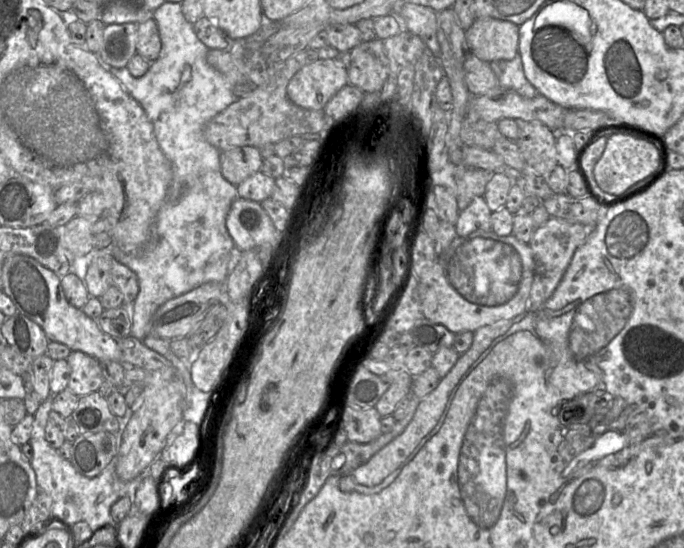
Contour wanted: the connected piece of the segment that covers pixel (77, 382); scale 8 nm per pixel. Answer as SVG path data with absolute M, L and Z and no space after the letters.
M71 351L66 361L71 369L68 389L78 397L98 391L105 378L97 359L82 351Z

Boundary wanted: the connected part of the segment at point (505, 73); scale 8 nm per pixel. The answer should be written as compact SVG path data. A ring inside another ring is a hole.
M519 54L511 61L497 60L489 64L501 89L513 90L525 98L534 98L538 95L536 88L525 77Z

